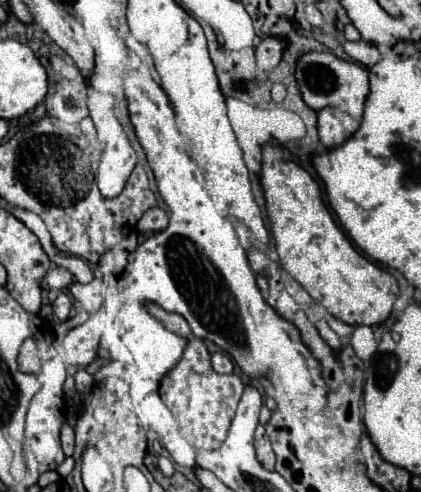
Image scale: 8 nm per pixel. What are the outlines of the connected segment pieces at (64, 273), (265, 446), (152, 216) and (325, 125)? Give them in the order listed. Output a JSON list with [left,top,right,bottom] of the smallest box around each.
[[46,268,72,290],[254,426,274,470],[138,208,168,232],[318,108,360,150]]

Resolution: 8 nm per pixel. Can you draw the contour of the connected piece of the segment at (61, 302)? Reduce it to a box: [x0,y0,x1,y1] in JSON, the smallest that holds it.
[52,292,72,320]

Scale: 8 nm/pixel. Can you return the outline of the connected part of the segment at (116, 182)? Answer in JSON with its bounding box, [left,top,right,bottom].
[88,86,136,198]

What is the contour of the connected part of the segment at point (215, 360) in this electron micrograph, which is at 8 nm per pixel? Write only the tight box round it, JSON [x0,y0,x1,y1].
[212,352,234,374]

